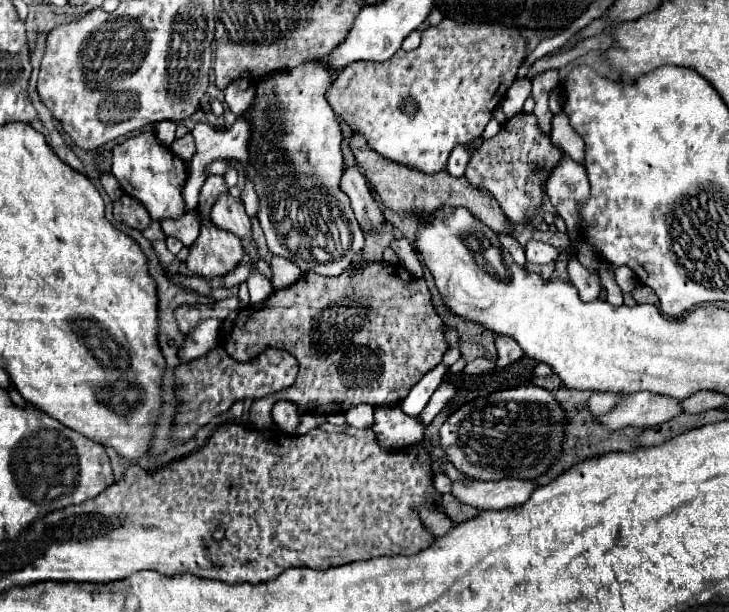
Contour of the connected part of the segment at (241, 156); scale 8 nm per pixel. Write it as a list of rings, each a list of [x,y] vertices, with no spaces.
[[[239,115],[235,125],[229,127],[229,129],[221,129],[221,131],[215,131],[215,127],[207,125],[207,123],[197,123],[193,127],[193,137],[195,137],[195,145],[197,145],[197,153],[195,157],[189,161],[191,163],[191,177],[187,179],[181,195],[185,199],[185,213],[187,211],[193,211],[197,207],[197,201],[199,201],[199,189],[201,185],[205,183],[205,165],[209,165],[211,161],[215,159],[237,159],[241,165],[247,165],[247,159],[249,159],[249,151],[247,151],[247,145],[249,145],[249,139],[251,139],[251,123],[245,115]]]

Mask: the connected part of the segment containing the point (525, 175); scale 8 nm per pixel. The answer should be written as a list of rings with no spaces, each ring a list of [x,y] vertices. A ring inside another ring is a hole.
[[[517,113],[501,127],[501,131],[493,139],[481,143],[467,165],[465,177],[475,187],[483,185],[497,199],[509,221],[529,225],[529,217],[533,217],[541,207],[545,179],[557,165],[561,155],[561,149],[551,143],[549,135],[541,133],[535,115]]]

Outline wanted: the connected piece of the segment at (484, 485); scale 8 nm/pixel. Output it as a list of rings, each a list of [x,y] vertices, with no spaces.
[[[521,479],[501,481],[453,481],[451,495],[475,509],[509,509],[523,505],[537,485]]]

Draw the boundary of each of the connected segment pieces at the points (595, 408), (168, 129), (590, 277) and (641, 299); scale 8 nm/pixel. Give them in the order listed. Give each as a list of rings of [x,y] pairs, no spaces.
[[[593,393],[591,397],[589,397],[589,401],[587,401],[587,405],[589,405],[589,411],[593,413],[593,415],[603,415],[603,413],[607,413],[613,405],[615,405],[615,397],[611,395],[611,393]]]
[[[167,119],[155,123],[155,135],[157,135],[159,143],[163,143],[163,145],[169,147],[173,143],[173,139],[175,139],[175,127],[177,127],[177,123],[167,121]]]
[[[573,257],[573,263],[569,263],[567,267],[569,267],[569,279],[571,279],[571,283],[579,289],[579,297],[583,301],[595,301],[595,299],[599,299],[599,293],[601,293],[599,273],[597,271],[589,271],[575,257]]]
[[[637,285],[637,289],[633,291],[633,299],[635,303],[653,303],[653,305],[659,303],[657,295],[647,285]]]

